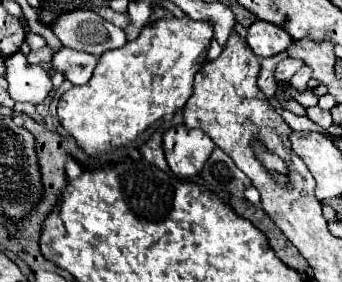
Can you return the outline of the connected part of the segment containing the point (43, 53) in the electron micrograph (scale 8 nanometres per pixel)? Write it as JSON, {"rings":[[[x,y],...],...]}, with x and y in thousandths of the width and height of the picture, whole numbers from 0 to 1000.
{"rings":[[[120,170],[120,177],[102,177],[102,184],[85,184],[85,199],[79,199],[79,213],[91,220],[91,227],[137,227],[137,220],[149,220],[149,206],[155,206],[155,177],[149,170]]]}

